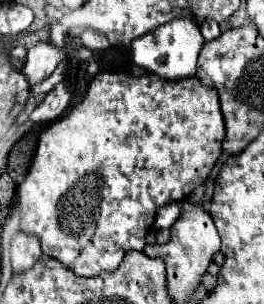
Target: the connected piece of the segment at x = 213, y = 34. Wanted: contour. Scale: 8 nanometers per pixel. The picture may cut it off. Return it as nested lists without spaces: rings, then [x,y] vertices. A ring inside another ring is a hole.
[[[205,21],[200,26],[200,31],[205,40],[212,40],[220,35],[220,27],[216,21]]]

